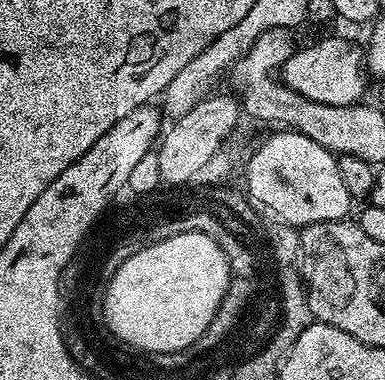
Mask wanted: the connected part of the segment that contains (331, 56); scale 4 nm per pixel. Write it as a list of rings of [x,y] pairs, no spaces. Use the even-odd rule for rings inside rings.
[[[323,37],[320,41],[315,41],[312,45],[307,45],[286,57],[287,54],[281,61],[281,81],[287,88],[297,91],[297,95],[326,105],[357,105],[364,100],[363,92],[367,89],[367,81],[369,82],[368,74],[365,72],[365,53],[353,42],[346,41],[343,37]]]

